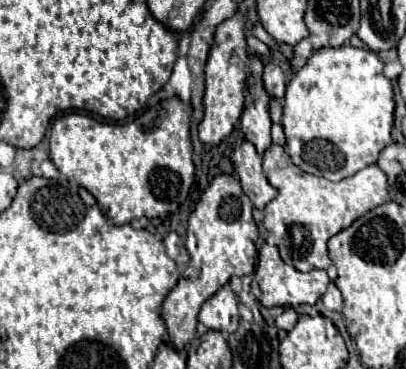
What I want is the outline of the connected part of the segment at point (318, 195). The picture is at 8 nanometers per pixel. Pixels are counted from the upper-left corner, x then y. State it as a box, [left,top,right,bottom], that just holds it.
[262,144,388,272]

